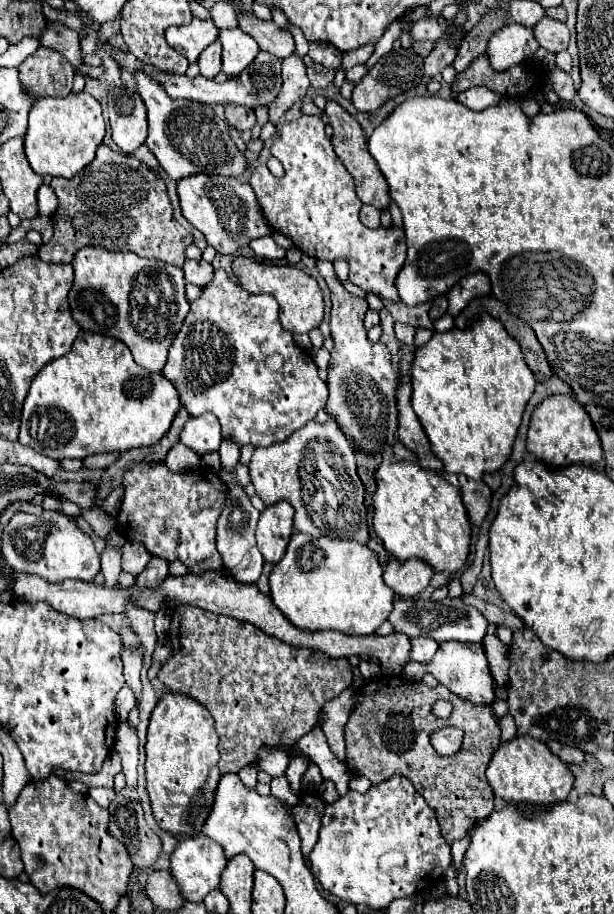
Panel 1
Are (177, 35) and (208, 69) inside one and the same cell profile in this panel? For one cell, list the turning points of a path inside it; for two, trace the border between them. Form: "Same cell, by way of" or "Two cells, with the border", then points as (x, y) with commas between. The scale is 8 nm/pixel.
Two cells, with the border (197, 63), (200, 54), (210, 44), (212, 44), (212, 42), (215, 42), (218, 39)

